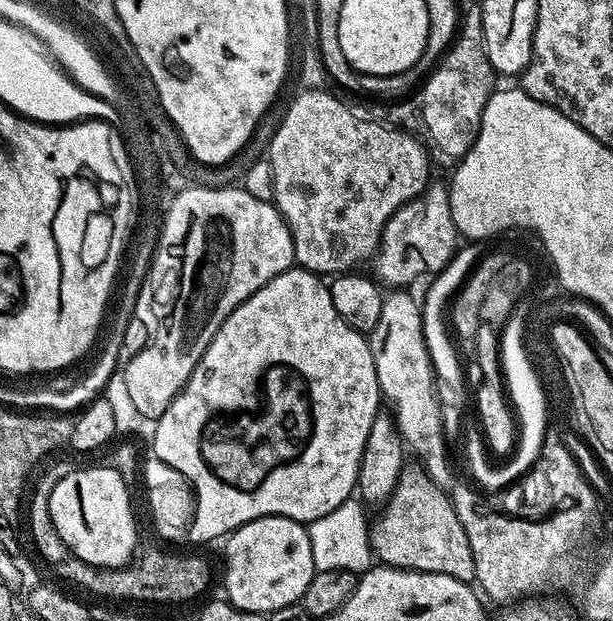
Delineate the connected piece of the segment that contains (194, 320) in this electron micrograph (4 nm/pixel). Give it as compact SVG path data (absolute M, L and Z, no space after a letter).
M244 187L231 191L201 188L197 191L174 196L170 207L163 214L161 236L153 255L153 289L157 289L157 323L151 326L153 338L125 365L125 393L133 409L149 423L171 407L177 393L191 379L203 351L215 339L215 331L255 291L259 291L280 273L294 268L293 236L285 216L272 201L255 199L247 195Z

